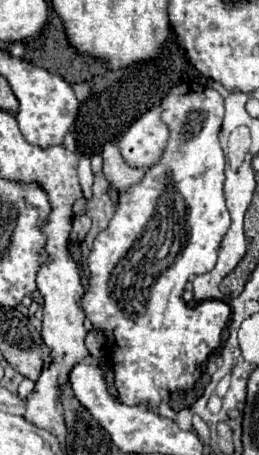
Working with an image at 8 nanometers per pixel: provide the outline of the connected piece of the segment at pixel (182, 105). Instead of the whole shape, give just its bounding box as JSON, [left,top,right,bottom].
[82,84,230,410]

